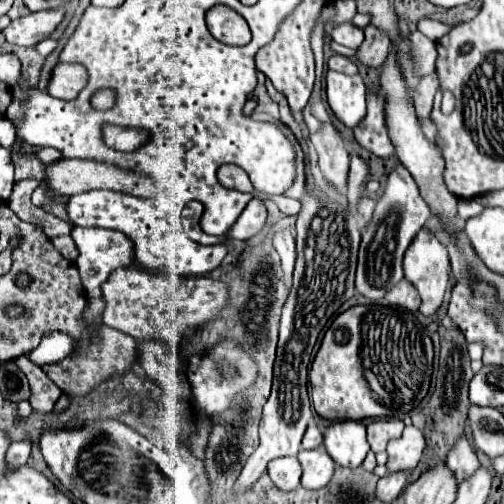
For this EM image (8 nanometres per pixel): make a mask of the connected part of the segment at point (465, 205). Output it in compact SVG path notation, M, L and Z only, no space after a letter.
M463 200L463 202L459 202L459 216L463 220L479 216L483 210L485 210L485 206L479 204L479 202L475 202L475 200Z

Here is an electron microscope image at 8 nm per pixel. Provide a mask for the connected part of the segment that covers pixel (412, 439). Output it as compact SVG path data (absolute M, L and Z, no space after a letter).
M407 426L403 430L403 436L397 440L391 440L387 446L387 454L389 454L387 468L389 468L389 472L413 470L419 464L423 450L425 450L423 432L417 430L415 426Z

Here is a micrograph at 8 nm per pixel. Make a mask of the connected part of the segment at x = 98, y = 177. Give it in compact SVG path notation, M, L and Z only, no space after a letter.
M62 159L45 166L45 184L47 184L47 196L71 196L75 192L93 190L93 188L107 188L107 190L127 190L135 196L151 196L155 194L155 184L147 176L139 174L127 174L127 170L115 170L115 166L103 166L99 162L80 159Z

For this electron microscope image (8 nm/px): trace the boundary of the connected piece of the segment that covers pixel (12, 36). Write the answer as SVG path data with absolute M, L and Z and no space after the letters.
M63 10L31 12L19 20L13 20L3 30L3 36L7 38L9 44L15 44L15 46L35 46L55 30L61 18L63 18Z

